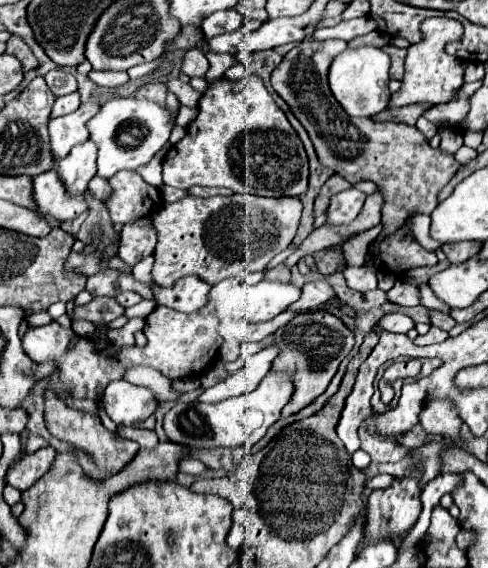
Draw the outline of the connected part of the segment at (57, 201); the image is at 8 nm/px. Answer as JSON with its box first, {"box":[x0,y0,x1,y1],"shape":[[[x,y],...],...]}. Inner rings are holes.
{"box":[32,169,86,223],"shape":[[[50,169],[50,171],[34,177],[32,199],[36,205],[34,211],[38,215],[50,215],[60,223],[76,219],[82,211],[86,211],[84,197],[68,197],[66,195],[56,169]]]}

